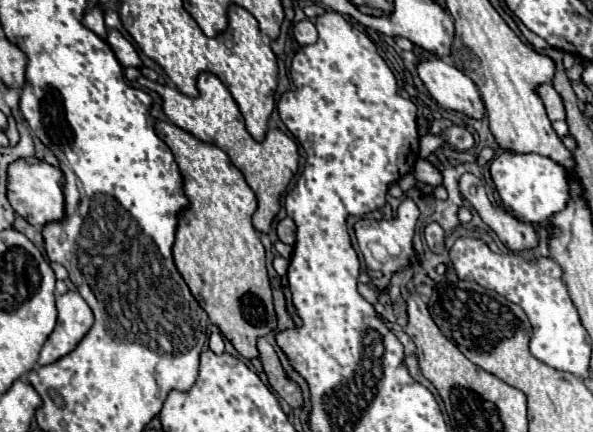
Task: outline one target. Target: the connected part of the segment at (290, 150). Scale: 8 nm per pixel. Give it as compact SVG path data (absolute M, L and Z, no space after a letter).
M202 73L198 77L200 95L196 99L180 93L178 89L170 89L169 86L161 85L146 77L140 77L137 82L144 89L156 91L156 93L160 93L164 97L164 113L170 117L170 121L176 127L192 133L196 139L200 139L204 143L212 143L212 145L216 143L216 147L220 147L230 157L230 161L242 171L246 183L252 187L252 191L258 197L258 209L256 209L256 213L252 217L256 231L270 233L272 221L280 211L280 197L286 191L288 183L292 181L294 173L298 171L296 143L288 135L284 135L282 131L278 131L278 129L270 129L262 143L254 141L252 135L244 127L242 113L240 113L236 101L232 99L230 91L212 73Z

